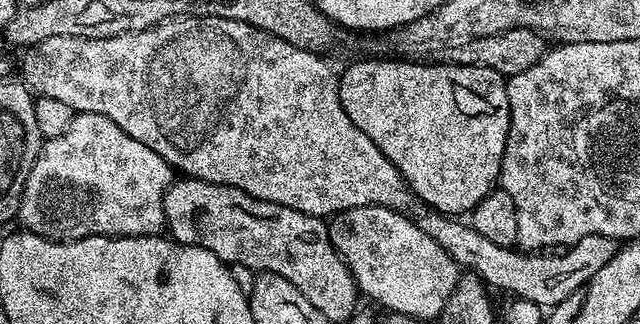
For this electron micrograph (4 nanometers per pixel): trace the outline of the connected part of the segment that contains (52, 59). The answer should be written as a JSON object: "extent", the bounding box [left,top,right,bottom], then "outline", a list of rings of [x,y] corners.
{"extent":[20,16,618,308],"outline":[[[204,16],[189,17],[168,18],[163,24],[150,30],[110,38],[51,36],[51,40],[43,40],[24,51],[25,59],[21,62],[22,75],[20,74],[20,77],[34,95],[60,100],[62,104],[71,104],[71,108],[78,114],[98,114],[107,116],[107,120],[115,120],[115,124],[119,124],[119,128],[123,128],[123,132],[127,132],[127,136],[135,136],[135,140],[139,140],[139,144],[147,144],[147,148],[151,148],[151,152],[157,152],[159,156],[163,156],[163,160],[167,160],[167,164],[182,175],[198,178],[204,182],[214,182],[220,186],[239,188],[259,200],[267,200],[271,204],[283,204],[283,208],[295,208],[299,212],[322,220],[342,213],[344,210],[361,208],[364,205],[382,205],[383,208],[393,209],[397,213],[404,214],[423,232],[431,236],[439,247],[450,254],[458,267],[470,266],[473,269],[470,271],[480,278],[486,287],[493,289],[494,286],[497,290],[506,290],[514,299],[533,301],[542,308],[552,308],[563,300],[567,300],[567,296],[571,296],[571,292],[575,292],[583,284],[587,284],[587,280],[591,280],[591,276],[595,276],[595,272],[599,272],[599,268],[603,268],[603,264],[607,264],[607,260],[611,260],[611,256],[617,254],[618,239],[607,236],[583,236],[583,240],[579,240],[574,246],[562,249],[560,252],[522,252],[517,248],[491,244],[491,240],[487,240],[487,236],[479,236],[479,232],[475,232],[472,224],[465,223],[464,226],[461,223],[464,221],[458,220],[456,217],[439,214],[437,211],[429,209],[406,184],[405,177],[397,171],[395,164],[391,164],[391,160],[387,160],[387,156],[383,156],[383,152],[379,152],[379,148],[375,148],[375,144],[371,144],[371,140],[367,136],[363,136],[363,132],[359,132],[359,128],[355,128],[355,124],[351,124],[351,120],[347,116],[347,112],[343,112],[343,104],[339,100],[338,71],[336,69],[333,71],[325,63],[326,59],[322,55],[312,54],[303,48],[295,48],[295,44],[287,44],[287,40],[279,40],[275,36],[239,20]]]}

